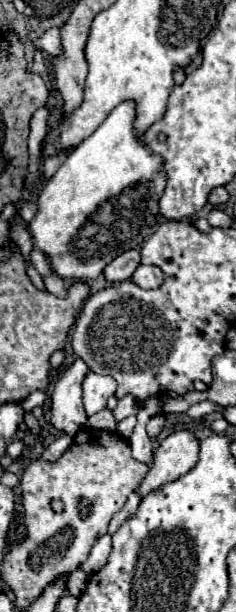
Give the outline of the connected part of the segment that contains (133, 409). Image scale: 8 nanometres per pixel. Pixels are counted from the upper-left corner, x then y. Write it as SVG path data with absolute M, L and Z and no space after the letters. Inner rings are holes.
M126 395L124 399L120 399L118 405L116 405L116 409L114 409L116 421L124 419L128 415L136 415L136 413L138 413L138 403L136 403L136 399L132 399L132 395Z

